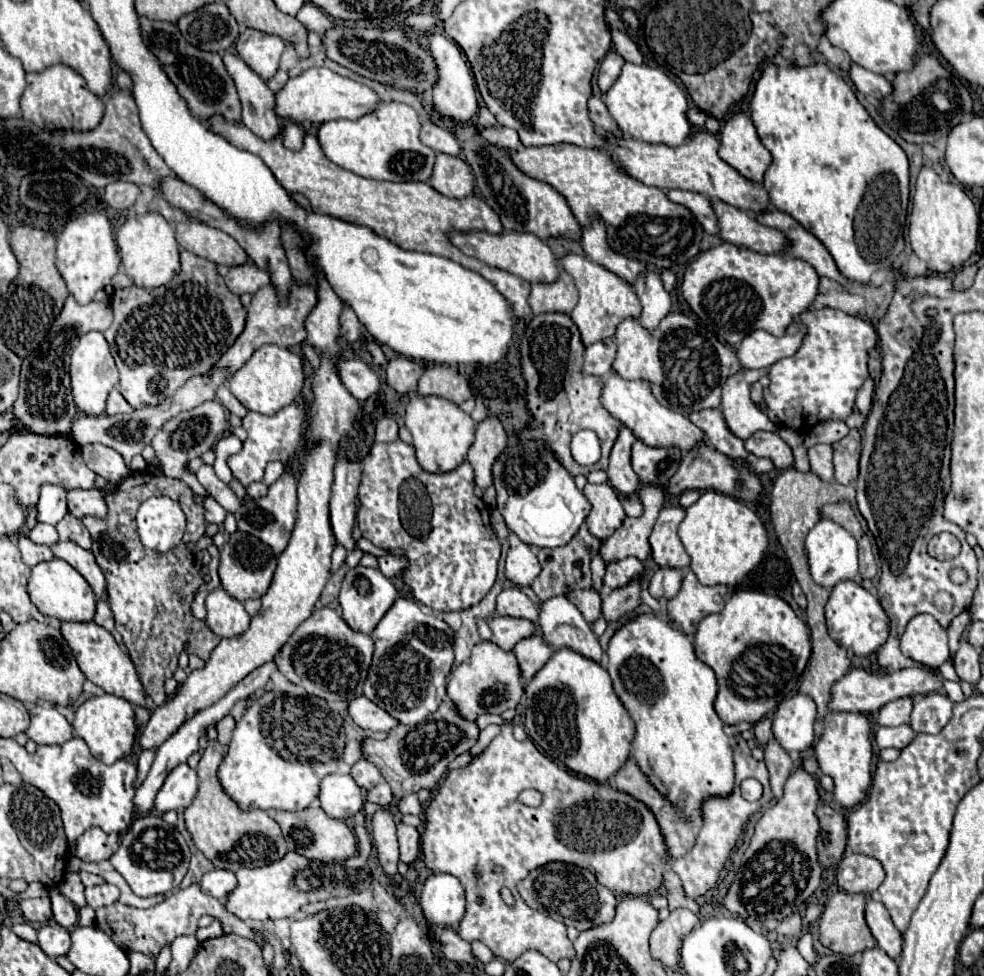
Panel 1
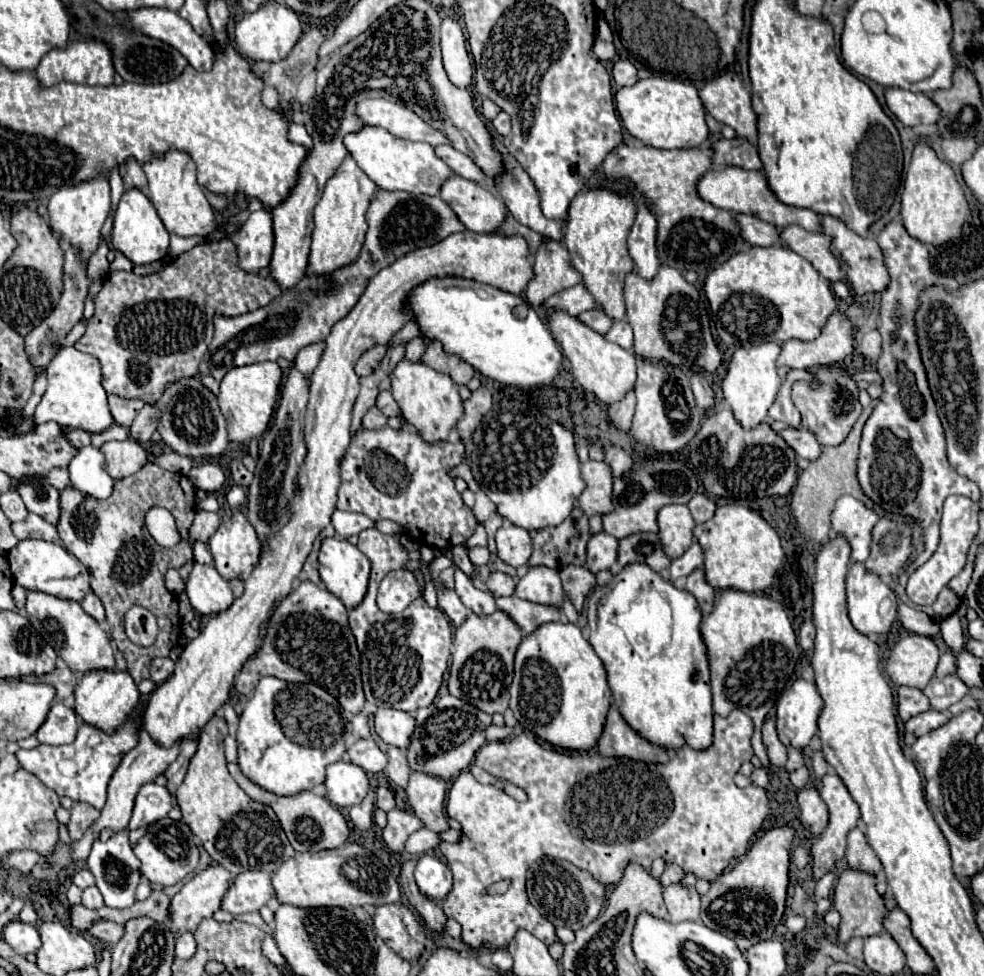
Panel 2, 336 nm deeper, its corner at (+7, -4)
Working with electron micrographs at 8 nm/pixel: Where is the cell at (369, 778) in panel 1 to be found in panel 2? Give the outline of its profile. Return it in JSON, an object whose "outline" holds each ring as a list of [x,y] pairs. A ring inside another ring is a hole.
{"outline":[[[359,738],[355,744],[349,746],[351,762],[365,768],[369,774],[383,772],[387,766],[387,754],[379,750],[373,738]]]}

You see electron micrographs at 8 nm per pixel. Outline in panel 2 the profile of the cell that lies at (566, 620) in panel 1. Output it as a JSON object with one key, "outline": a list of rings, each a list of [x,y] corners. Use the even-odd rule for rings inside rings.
{"outline":[[[529,566],[527,574],[519,578],[515,594],[519,598],[533,600],[537,604],[553,604],[553,606],[561,606],[565,598],[559,570],[549,566]]]}

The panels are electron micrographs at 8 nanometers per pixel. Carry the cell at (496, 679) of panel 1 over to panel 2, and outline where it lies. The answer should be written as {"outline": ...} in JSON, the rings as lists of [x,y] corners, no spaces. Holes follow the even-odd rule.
{"outline":[[[495,610],[487,616],[469,614],[467,620],[455,630],[455,654],[447,686],[449,692],[487,714],[505,712],[509,706],[509,684],[513,680],[513,652],[521,640],[521,628],[505,612]]]}

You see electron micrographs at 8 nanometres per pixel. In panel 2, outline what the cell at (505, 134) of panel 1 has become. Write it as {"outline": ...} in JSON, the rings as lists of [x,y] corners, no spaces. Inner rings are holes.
{"outline":[[[503,110],[495,116],[495,120],[493,120],[491,124],[493,124],[493,128],[495,128],[495,132],[497,132],[499,136],[507,136],[507,134],[511,132],[511,118],[509,118],[509,114],[503,112]]]}

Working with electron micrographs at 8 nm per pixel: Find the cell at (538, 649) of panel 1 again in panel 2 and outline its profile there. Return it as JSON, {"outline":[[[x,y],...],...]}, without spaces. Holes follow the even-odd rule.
{"outline":[[[509,596],[509,598],[495,598],[497,608],[503,612],[509,612],[513,620],[517,620],[519,628],[529,634],[537,624],[545,622],[559,622],[561,620],[561,610],[557,606],[545,606],[545,604],[535,604],[529,600],[521,600],[519,596]]]}

